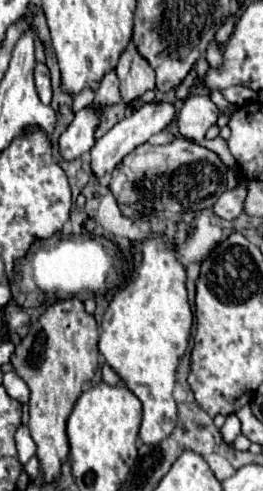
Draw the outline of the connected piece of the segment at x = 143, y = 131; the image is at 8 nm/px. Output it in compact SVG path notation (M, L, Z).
M154 101L154 103L144 103L142 107L138 107L136 111L132 111L128 117L124 117L122 121L118 121L106 135L102 135L94 149L90 151L92 159L90 159L90 165L92 165L92 171L96 177L104 177L106 173L112 173L114 167L120 163L120 159L124 159L124 155L128 155L130 151L134 151L138 145L146 143L152 135L164 131L172 119L176 117L176 107L174 103L170 101Z

